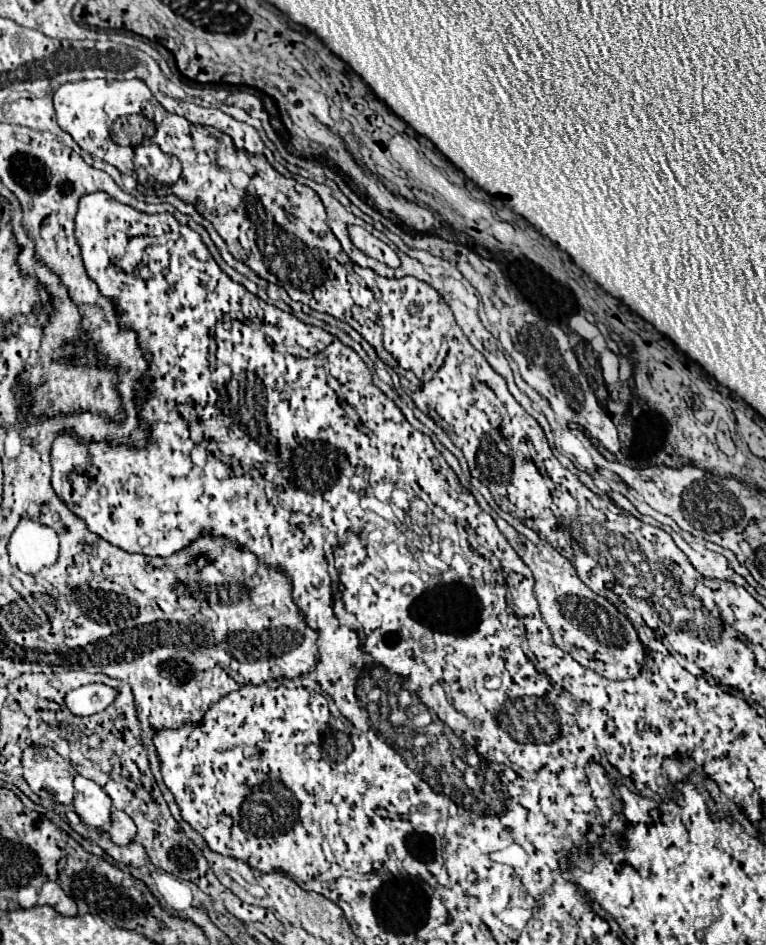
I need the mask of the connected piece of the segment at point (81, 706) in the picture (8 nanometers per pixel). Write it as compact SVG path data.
M86 685L86 687L78 687L70 693L66 693L64 703L72 715L88 717L88 715L104 711L114 701L116 695L118 695L118 691L112 687Z

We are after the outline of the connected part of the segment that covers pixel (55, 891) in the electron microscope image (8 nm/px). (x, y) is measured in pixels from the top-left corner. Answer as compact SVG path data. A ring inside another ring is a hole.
M46 881L42 885L40 895L38 895L38 905L50 905L60 915L66 915L66 917L74 917L76 915L76 903L60 889L60 885L56 885L52 881Z

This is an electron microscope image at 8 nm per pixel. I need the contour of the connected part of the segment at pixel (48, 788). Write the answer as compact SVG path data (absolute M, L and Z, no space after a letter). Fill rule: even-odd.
M28 745L22 751L22 767L26 783L40 799L72 805L72 779L76 777L76 769L68 759L50 747Z

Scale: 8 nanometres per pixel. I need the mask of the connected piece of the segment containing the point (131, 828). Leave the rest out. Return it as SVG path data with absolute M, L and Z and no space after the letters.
M114 811L112 813L112 825L110 825L110 839L116 843L116 845L126 845L132 841L136 833L136 825L134 821L124 813L124 811Z

